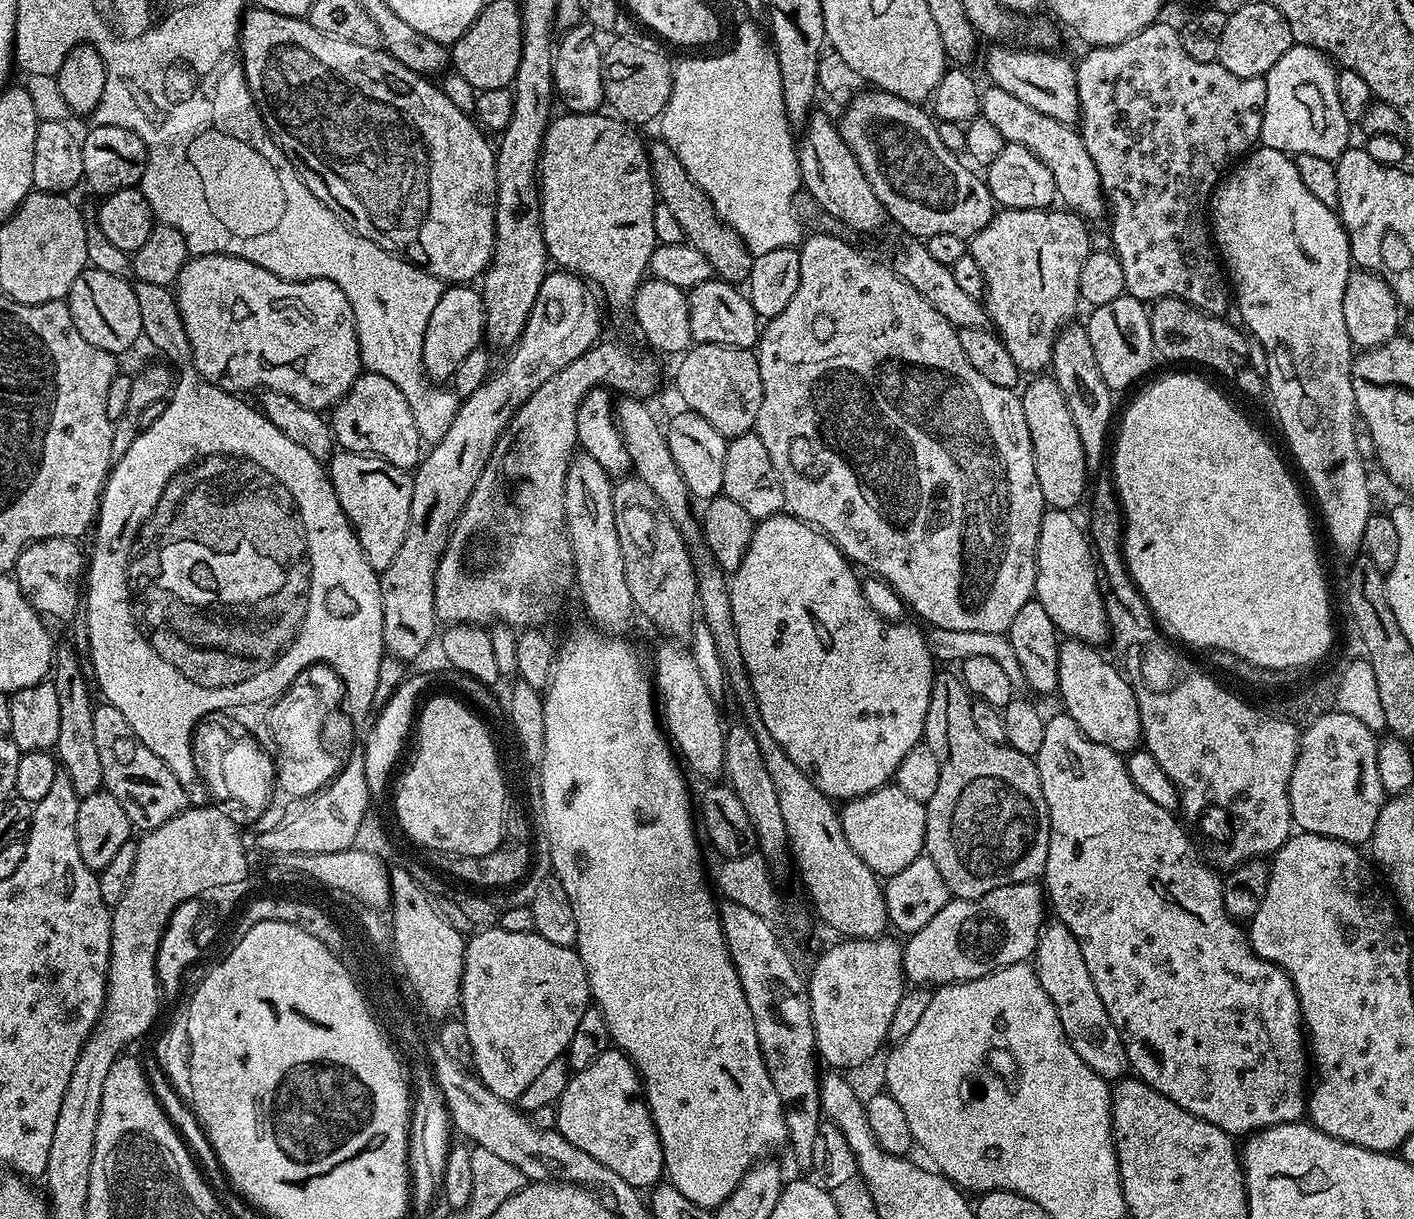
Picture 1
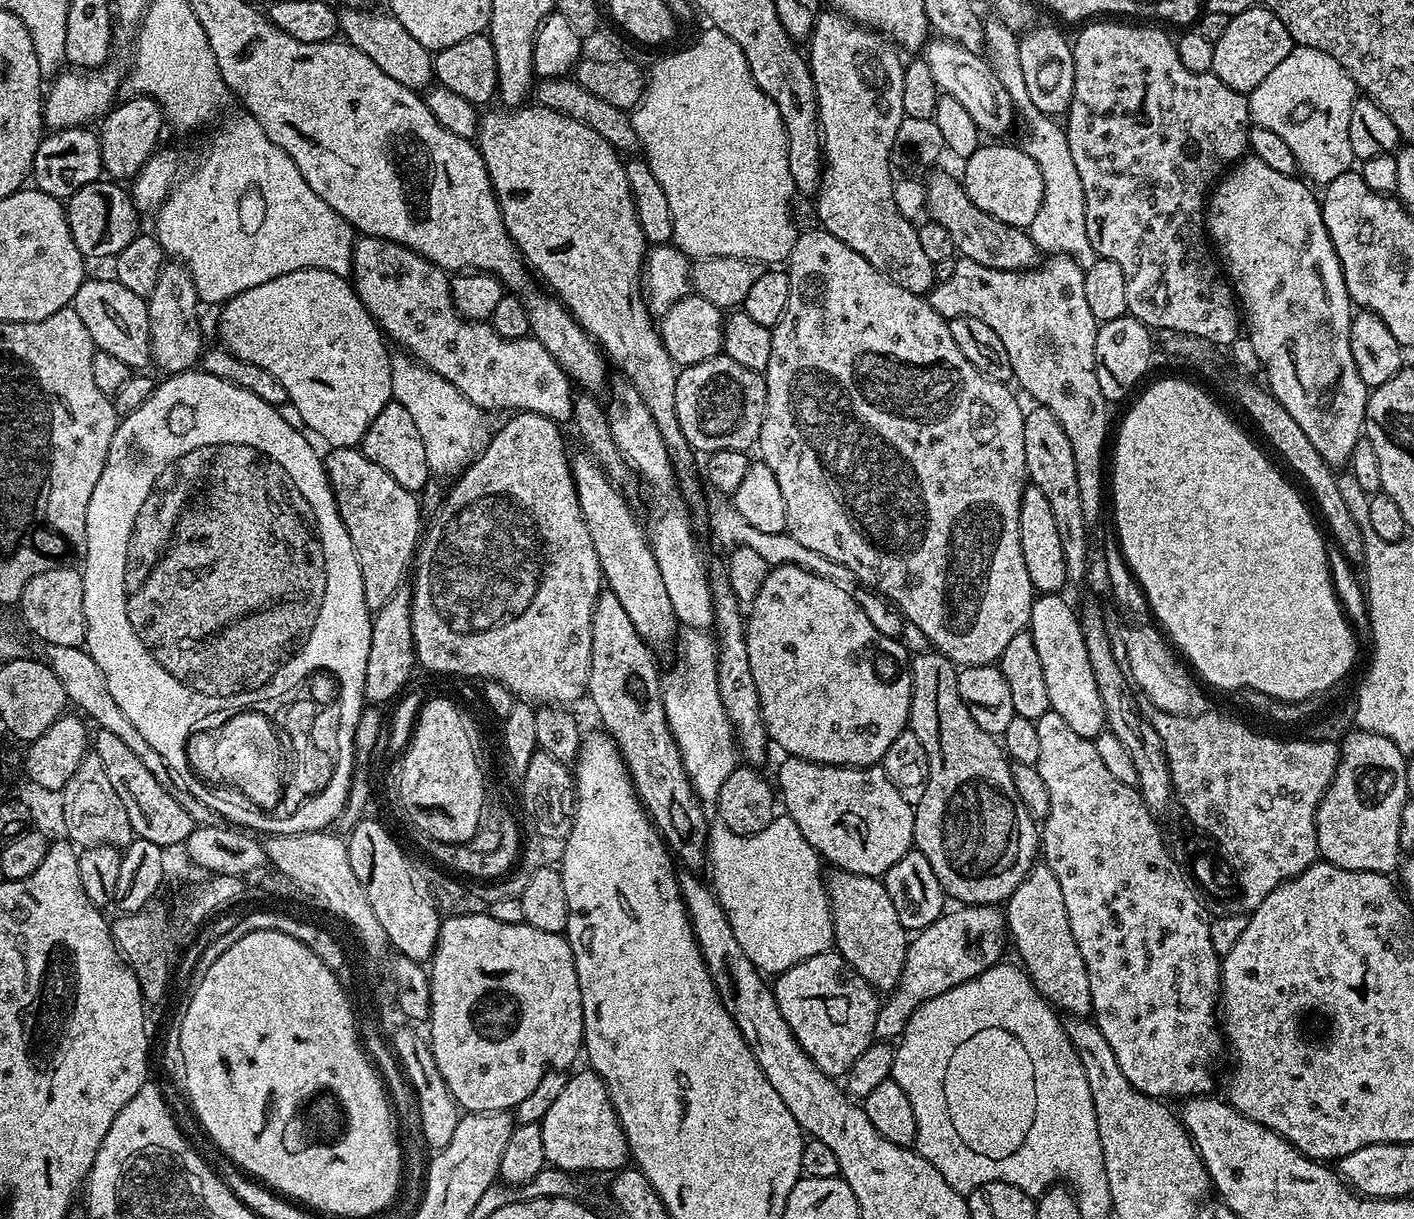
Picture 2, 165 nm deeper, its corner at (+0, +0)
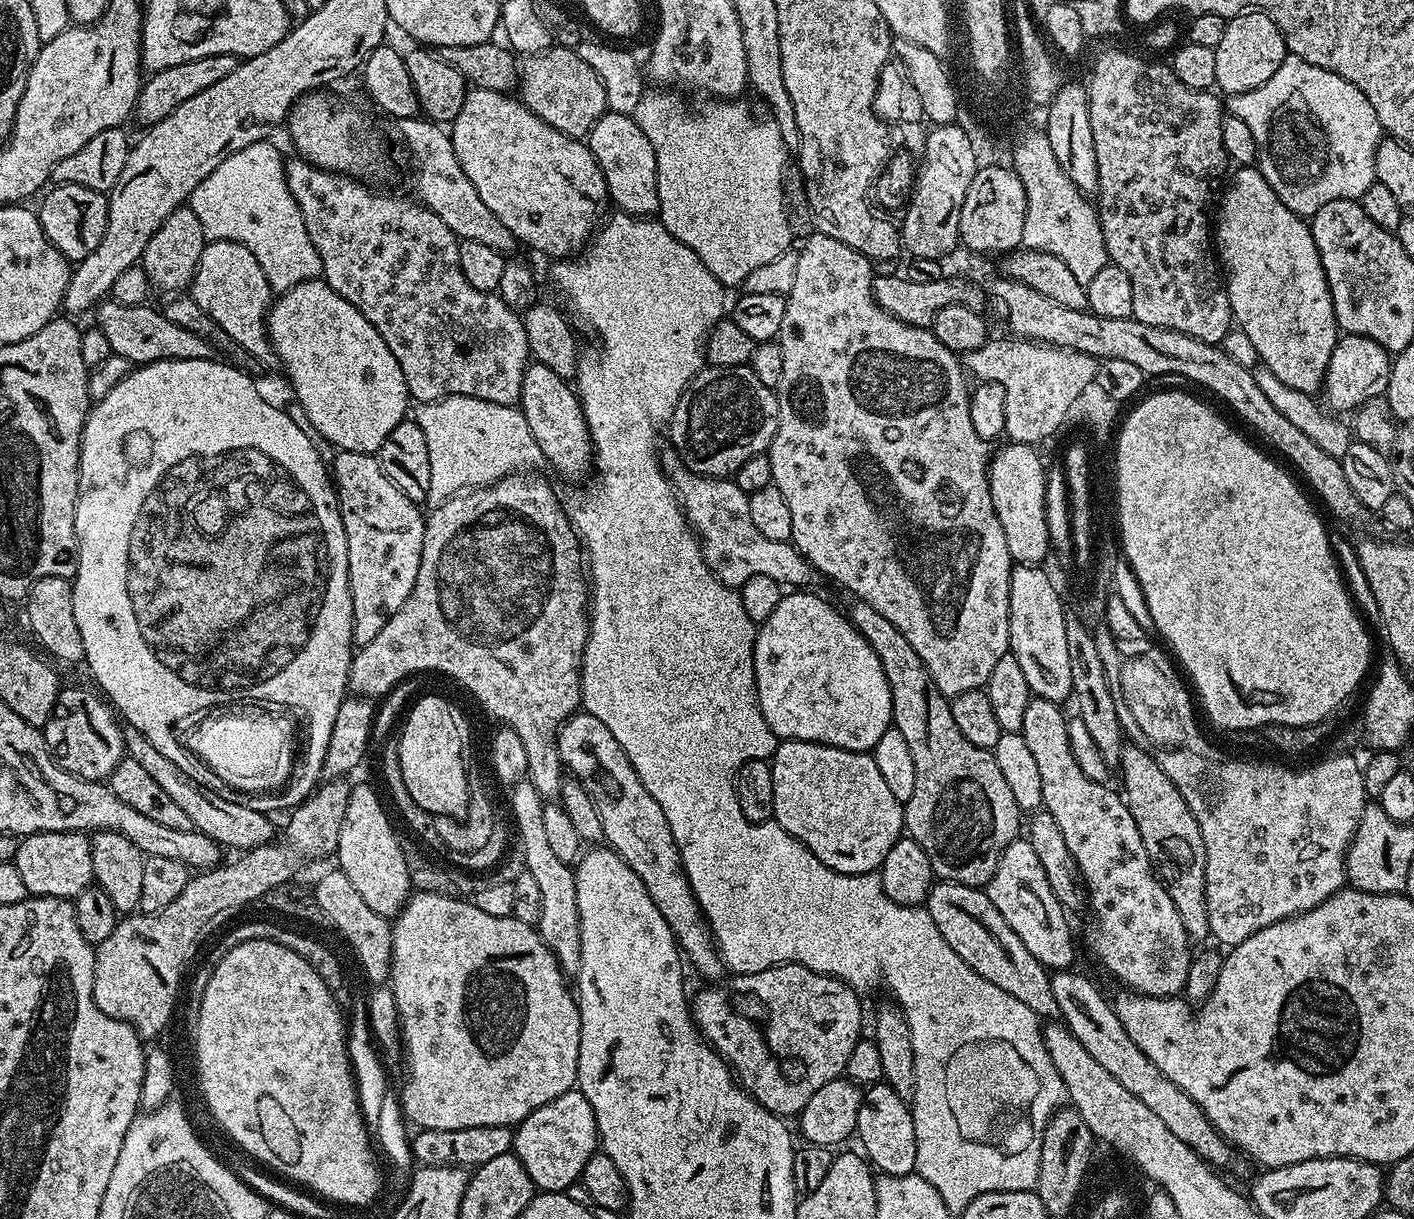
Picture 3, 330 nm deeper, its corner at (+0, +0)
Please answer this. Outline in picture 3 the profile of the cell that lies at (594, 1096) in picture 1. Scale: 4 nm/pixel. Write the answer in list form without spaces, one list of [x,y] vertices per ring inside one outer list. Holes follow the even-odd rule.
[[[579,1090],[558,1094],[558,1098],[546,1102],[546,1106],[538,1106],[538,1110],[534,1110],[514,1128],[512,1152],[522,1162],[522,1166],[526,1166],[526,1174],[530,1174],[540,1192],[567,1192],[569,1186],[579,1181],[586,1162],[590,1162],[596,1151],[598,1137],[594,1110],[590,1110],[590,1102],[586,1102]]]

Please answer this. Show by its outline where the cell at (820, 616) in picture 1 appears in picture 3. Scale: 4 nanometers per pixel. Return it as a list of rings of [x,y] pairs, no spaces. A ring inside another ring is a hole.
[[[792,590],[789,593],[789,596],[788,593],[781,595],[778,606],[774,606],[774,612],[770,614],[770,618],[766,618],[764,623],[756,629],[754,678],[756,679],[758,706],[762,710],[762,718],[766,718],[766,726],[770,726],[772,733],[780,740],[801,740],[815,744],[829,744],[835,748],[850,750],[851,752],[871,753],[873,746],[878,742],[878,738],[882,738],[882,734],[886,734],[886,730],[892,724],[892,695],[878,654],[874,654],[870,642],[866,642],[866,638],[862,638],[862,634],[855,628],[847,615],[843,611],[839,612],[830,601],[815,596],[812,590]]]

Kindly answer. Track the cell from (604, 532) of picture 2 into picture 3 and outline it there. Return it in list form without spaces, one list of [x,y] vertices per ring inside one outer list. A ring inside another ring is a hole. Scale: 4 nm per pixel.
[[[532,362],[524,372],[522,390],[518,401],[520,412],[526,418],[526,426],[538,442],[544,460],[564,476],[580,476],[594,466],[592,435],[580,406],[579,395],[569,381],[558,378],[554,370]]]

